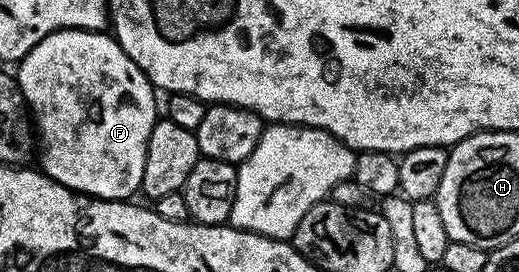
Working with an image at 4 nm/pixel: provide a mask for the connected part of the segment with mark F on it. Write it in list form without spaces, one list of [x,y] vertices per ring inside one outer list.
[[[73,29],[53,31],[51,35],[40,40],[17,64],[16,78],[18,88],[22,91],[29,110],[32,112],[32,119],[36,124],[41,146],[42,143],[46,146],[42,151],[42,164],[40,164],[41,170],[45,174],[49,175],[51,179],[55,179],[60,185],[70,188],[71,191],[89,195],[95,199],[126,201],[131,198],[130,194],[133,191],[137,192],[141,188],[142,178],[144,177],[144,161],[148,149],[148,137],[152,133],[156,122],[156,114],[154,115],[156,88],[150,82],[149,77],[136,65],[136,61],[132,61],[132,57],[128,57],[128,53],[124,53],[124,49],[118,44],[113,34],[103,33],[102,31],[76,31]]]

